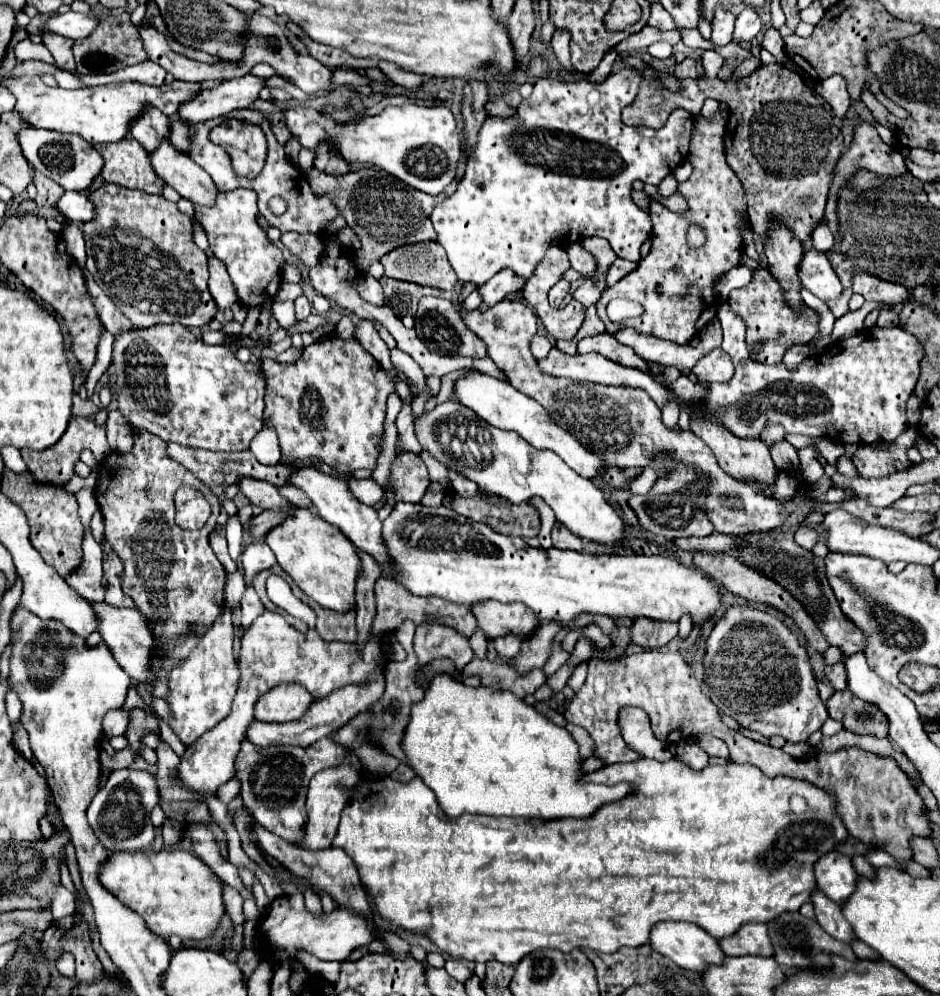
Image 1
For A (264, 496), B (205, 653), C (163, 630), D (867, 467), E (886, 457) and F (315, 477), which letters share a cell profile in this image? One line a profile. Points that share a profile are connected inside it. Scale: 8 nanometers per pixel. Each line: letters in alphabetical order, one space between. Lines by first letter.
A
B
C
D E
F

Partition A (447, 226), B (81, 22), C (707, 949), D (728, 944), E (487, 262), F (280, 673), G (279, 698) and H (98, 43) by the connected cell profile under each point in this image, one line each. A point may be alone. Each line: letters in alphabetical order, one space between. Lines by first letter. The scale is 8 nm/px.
A E
B
C
D
F
G
H

